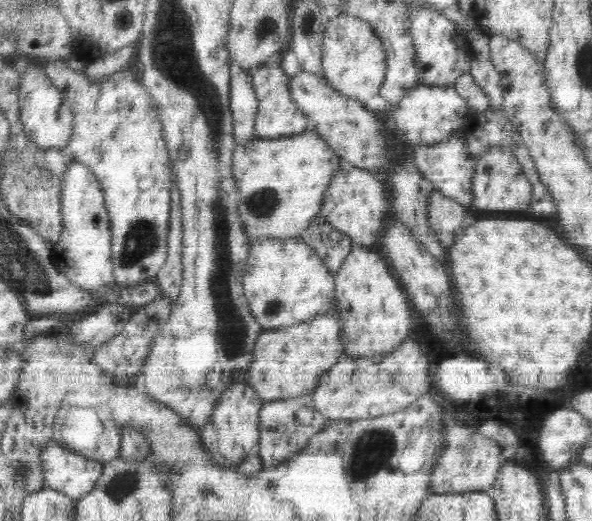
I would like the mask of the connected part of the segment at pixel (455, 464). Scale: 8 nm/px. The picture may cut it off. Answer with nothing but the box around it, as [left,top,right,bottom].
[430,436,509,494]

